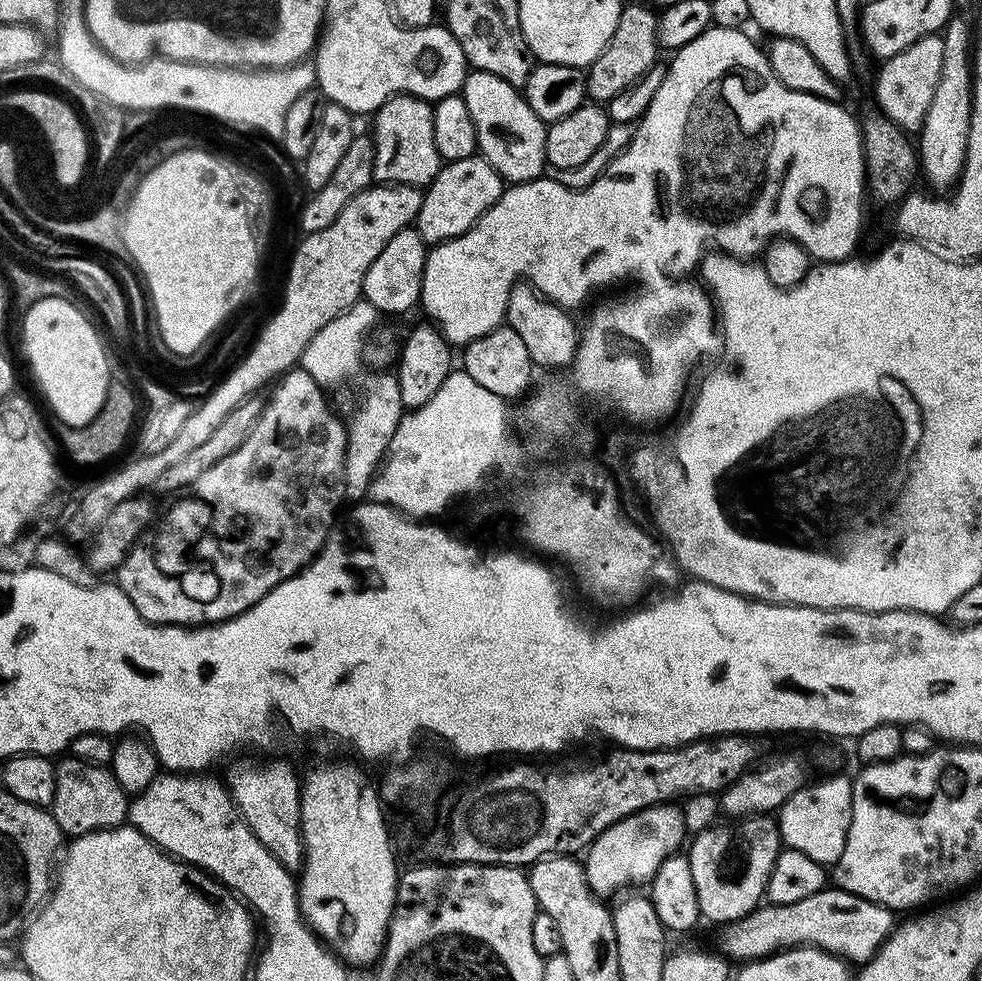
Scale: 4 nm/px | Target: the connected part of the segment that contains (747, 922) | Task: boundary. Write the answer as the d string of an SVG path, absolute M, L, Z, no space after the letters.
M826 886L818 894L810 894L798 902L788 905L776 905L767 903L746 915L740 921L725 927L726 936L722 940L721 951L733 961L751 962L756 959L771 957L773 952L783 951L786 948L811 946L820 948L823 952L830 952L838 958L847 961L860 960L867 962L875 956L894 927L893 909L883 908L881 904L870 902L858 894L850 894L846 890L835 886Z

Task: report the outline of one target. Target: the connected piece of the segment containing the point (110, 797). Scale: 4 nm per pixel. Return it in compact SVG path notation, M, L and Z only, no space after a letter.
M71 754L55 761L54 798L50 811L61 833L71 838L107 828L119 828L127 821L130 796L118 784L111 769L103 764L91 764Z

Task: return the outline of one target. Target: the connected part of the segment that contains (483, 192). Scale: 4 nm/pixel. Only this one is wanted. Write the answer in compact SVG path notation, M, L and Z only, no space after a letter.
M479 154L445 163L431 184L423 189L422 206L414 221L417 234L428 246L444 244L461 236L479 222L494 202L498 202L505 187L505 181L500 179L494 166Z

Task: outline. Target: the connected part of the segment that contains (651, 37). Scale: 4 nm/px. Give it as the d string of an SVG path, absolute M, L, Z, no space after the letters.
M625 3L620 9L618 26L602 54L586 69L587 99L592 102L607 102L614 94L622 94L626 86L645 76L658 56L658 16L644 4Z

